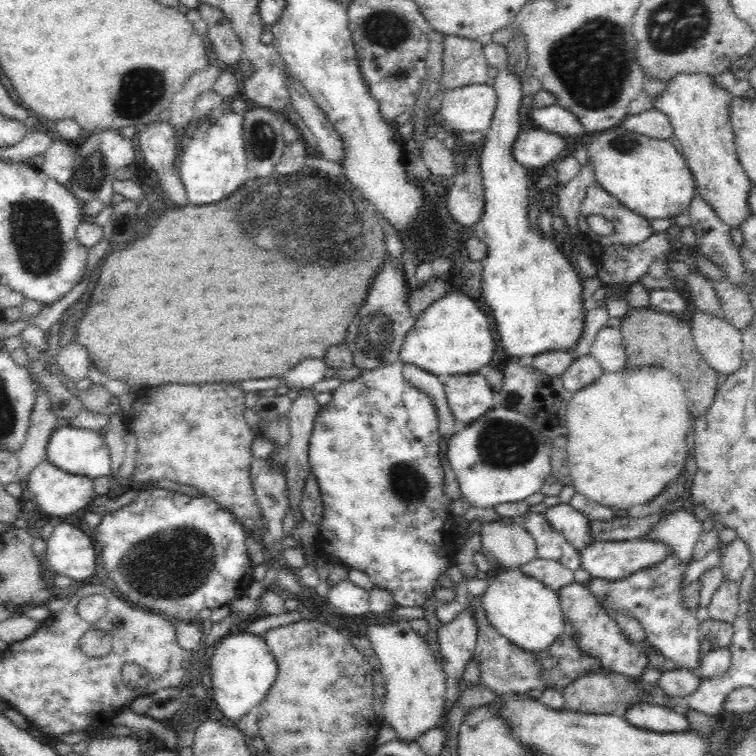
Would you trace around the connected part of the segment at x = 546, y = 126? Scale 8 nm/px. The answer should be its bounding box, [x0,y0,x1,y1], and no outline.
[532,106,584,136]

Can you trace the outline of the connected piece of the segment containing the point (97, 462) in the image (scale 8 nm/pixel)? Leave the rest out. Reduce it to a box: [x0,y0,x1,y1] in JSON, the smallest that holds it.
[45,422,114,480]

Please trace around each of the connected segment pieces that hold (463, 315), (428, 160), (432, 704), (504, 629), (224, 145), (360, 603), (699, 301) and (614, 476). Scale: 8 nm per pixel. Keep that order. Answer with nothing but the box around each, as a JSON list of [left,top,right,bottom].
[[398,286,496,379],[421,139,459,183],[365,619,447,742],[480,568,564,654],[177,114,255,204],[328,580,370,616],[686,271,725,318],[566,366,690,510]]

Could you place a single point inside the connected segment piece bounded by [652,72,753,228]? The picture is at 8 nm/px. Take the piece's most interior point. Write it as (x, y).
(698, 107)

